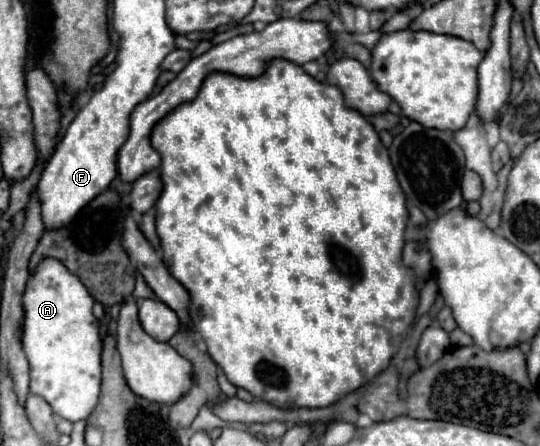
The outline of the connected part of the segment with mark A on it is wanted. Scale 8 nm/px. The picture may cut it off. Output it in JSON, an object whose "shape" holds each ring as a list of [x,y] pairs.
{"shape":[[[46,258],[38,264],[36,272],[28,278],[28,284],[26,284],[26,292],[24,292],[24,310],[26,310],[26,316],[24,316],[24,336],[22,336],[22,348],[28,356],[28,362],[30,362],[30,388],[34,394],[42,396],[50,406],[52,406],[52,412],[60,418],[66,418],[70,422],[76,422],[76,420],[82,420],[82,418],[88,418],[92,408],[96,406],[98,402],[98,396],[100,396],[100,354],[102,354],[102,342],[100,342],[100,336],[98,336],[98,320],[94,318],[92,314],[92,296],[88,294],[88,290],[84,288],[84,284],[80,282],[80,278],[76,274],[70,274],[64,264],[60,264],[58,260],[54,258]]]}

